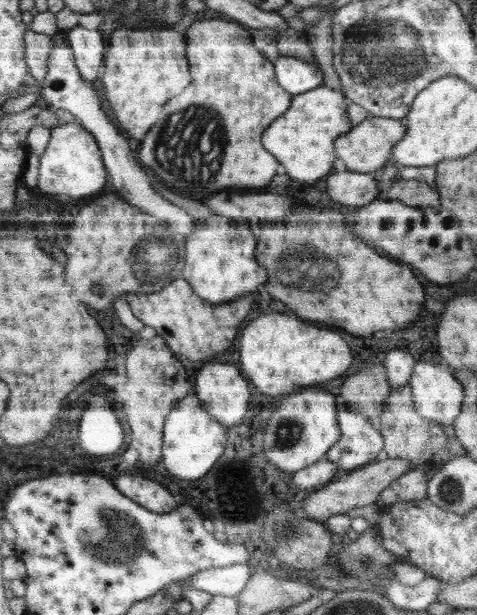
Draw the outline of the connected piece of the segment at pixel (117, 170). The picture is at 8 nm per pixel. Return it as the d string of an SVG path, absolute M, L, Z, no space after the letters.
M61 32L50 35L53 38L53 50L50 52L50 60L48 60L48 72L41 90L40 103L57 110L68 110L75 118L80 120L80 125L84 129L90 131L96 143L98 143L103 163L107 173L112 178L112 186L116 188L116 194L126 200L132 206L138 206L140 210L144 210L144 214L156 216L156 218L165 221L173 230L180 233L184 237L188 236L194 230L196 218L188 214L184 209L170 204L166 197L160 196L154 186L152 186L152 178L148 178L148 174L142 170L142 166L138 164L138 160L131 154L128 142L120 135L120 131L108 119L108 116L102 109L102 102L98 98L98 94L92 88L92 84L86 83L81 77L78 68L76 68L75 58L70 46L66 42L66 37Z

